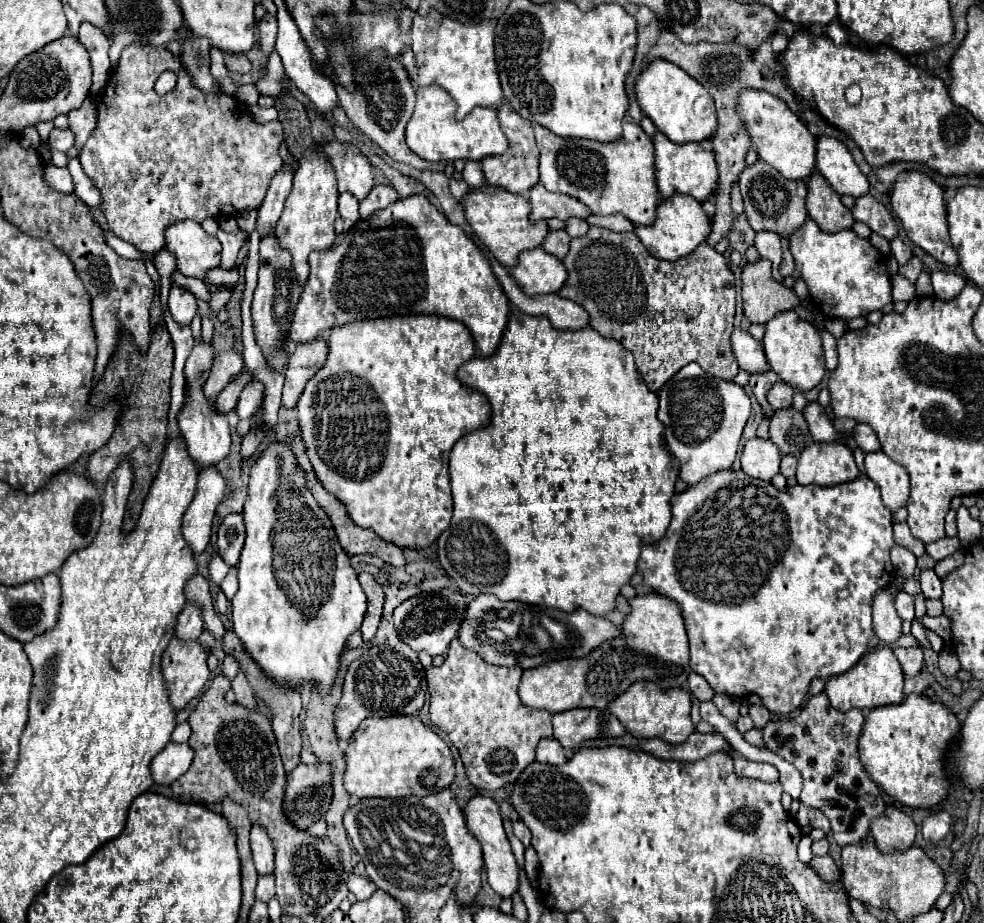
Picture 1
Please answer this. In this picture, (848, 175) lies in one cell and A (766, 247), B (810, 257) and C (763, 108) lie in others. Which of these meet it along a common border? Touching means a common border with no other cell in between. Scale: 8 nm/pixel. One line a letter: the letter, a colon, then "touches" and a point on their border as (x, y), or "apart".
A: apart
B: apart
C: touches (815, 153)

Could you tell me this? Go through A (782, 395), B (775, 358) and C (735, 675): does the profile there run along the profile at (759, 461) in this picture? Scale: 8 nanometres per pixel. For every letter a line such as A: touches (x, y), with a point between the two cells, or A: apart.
A: apart
B: apart
C: touches (754, 477)

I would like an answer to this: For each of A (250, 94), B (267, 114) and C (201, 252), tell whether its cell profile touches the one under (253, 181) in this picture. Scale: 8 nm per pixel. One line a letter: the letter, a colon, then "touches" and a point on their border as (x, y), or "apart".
A: touches (240, 101)
B: touches (256, 121)
C: touches (176, 223)

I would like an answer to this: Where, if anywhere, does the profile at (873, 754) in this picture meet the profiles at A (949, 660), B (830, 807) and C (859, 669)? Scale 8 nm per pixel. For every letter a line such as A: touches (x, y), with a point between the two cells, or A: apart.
A: apart
B: touches (861, 762)
C: touches (887, 705)

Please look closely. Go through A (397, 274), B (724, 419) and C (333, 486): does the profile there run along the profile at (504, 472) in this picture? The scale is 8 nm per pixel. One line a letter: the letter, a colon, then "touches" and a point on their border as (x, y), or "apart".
A: touches (499, 340)
B: touches (663, 436)
C: touches (461, 437)

